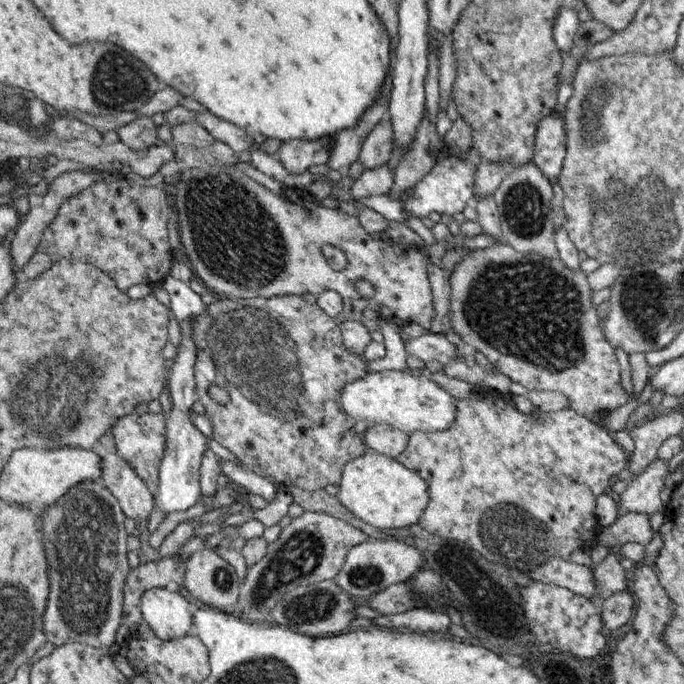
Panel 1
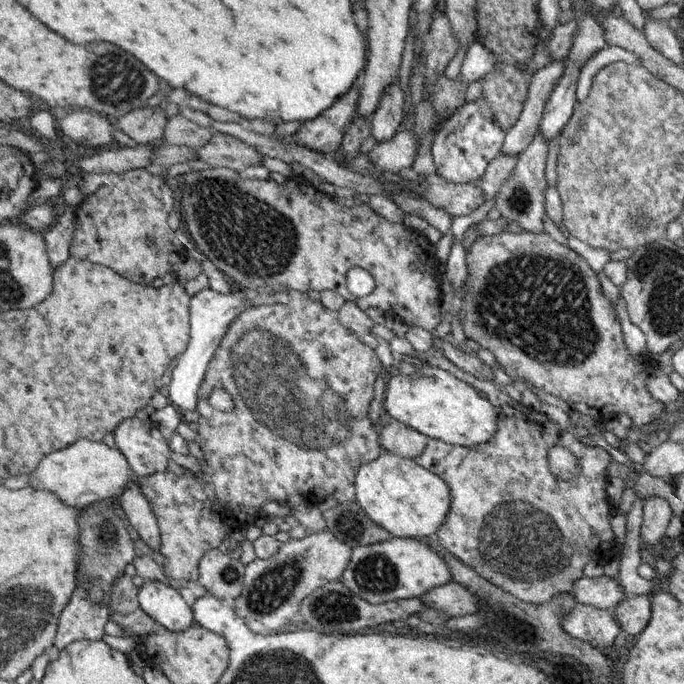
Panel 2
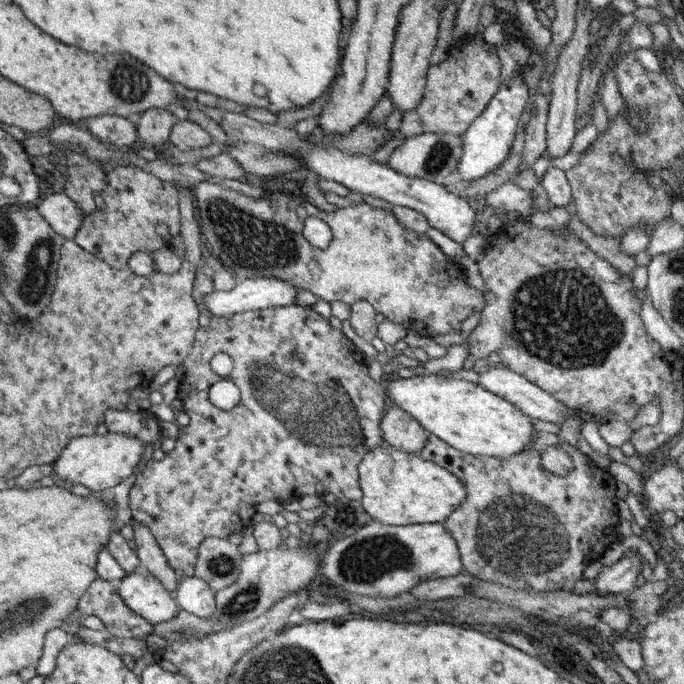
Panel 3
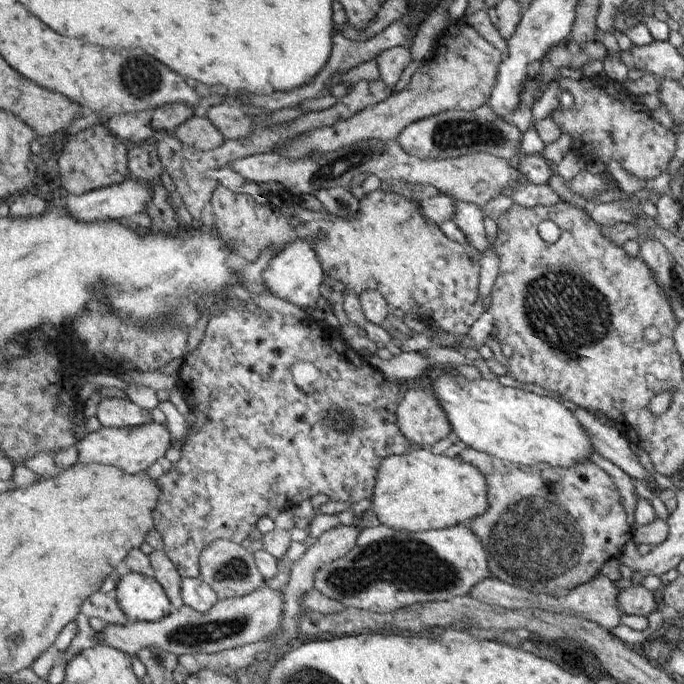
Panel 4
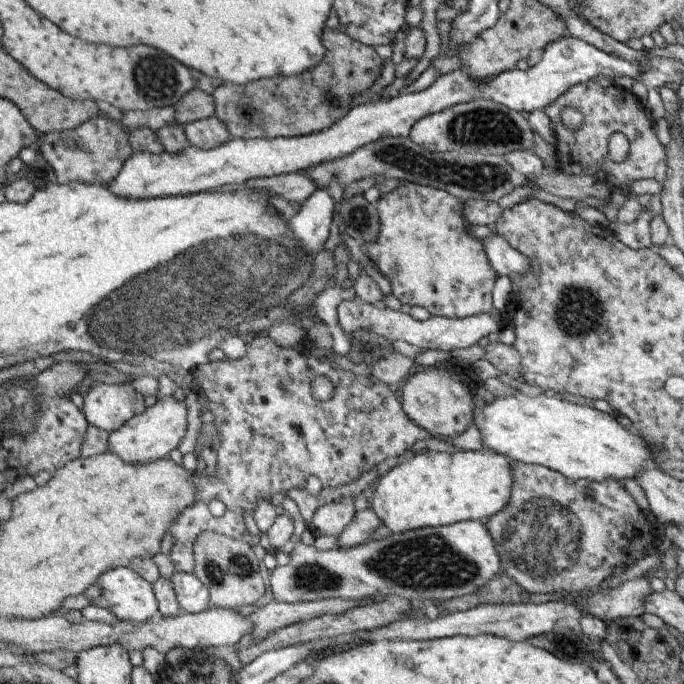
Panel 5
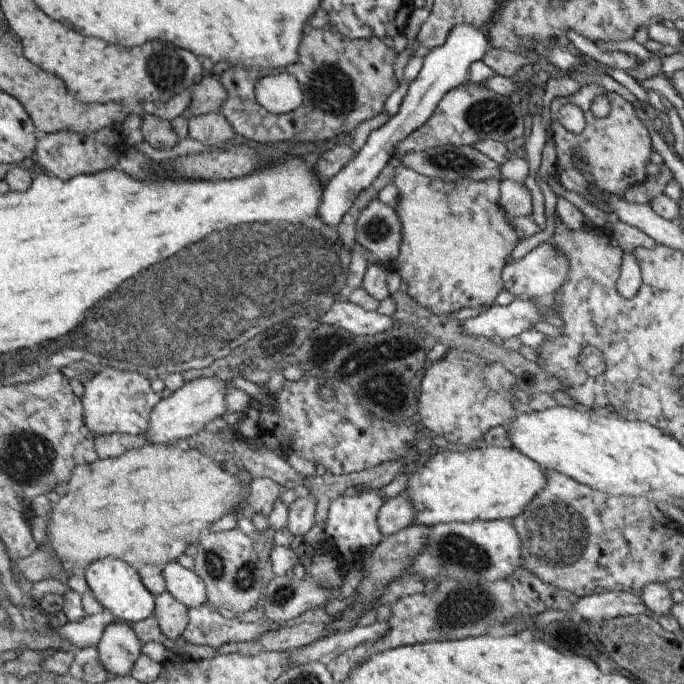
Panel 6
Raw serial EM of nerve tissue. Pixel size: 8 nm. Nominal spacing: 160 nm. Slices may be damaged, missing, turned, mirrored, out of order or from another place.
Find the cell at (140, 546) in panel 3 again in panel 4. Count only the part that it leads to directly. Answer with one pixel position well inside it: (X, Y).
(166, 572)

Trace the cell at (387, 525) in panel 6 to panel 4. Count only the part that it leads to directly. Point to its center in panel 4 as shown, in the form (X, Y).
(337, 543)

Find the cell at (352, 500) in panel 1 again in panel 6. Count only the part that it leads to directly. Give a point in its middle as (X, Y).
(484, 484)

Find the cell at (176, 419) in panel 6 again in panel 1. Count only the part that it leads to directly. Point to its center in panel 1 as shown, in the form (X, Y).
(37, 479)

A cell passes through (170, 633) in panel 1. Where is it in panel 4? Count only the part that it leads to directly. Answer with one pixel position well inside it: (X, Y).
(143, 599)

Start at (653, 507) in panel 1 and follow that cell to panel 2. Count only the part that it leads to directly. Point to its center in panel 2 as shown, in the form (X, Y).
(670, 459)

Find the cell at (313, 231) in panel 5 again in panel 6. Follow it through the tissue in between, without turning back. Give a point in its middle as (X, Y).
(444, 69)

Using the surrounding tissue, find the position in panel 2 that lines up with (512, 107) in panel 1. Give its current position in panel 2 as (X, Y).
(510, 103)

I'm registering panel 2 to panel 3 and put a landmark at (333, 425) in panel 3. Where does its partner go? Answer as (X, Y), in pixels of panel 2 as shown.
(340, 430)

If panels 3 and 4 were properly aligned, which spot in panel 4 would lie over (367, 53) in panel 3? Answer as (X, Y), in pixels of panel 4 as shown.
(366, 48)

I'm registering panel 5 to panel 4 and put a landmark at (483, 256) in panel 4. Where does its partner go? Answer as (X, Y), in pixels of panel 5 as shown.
(488, 259)

